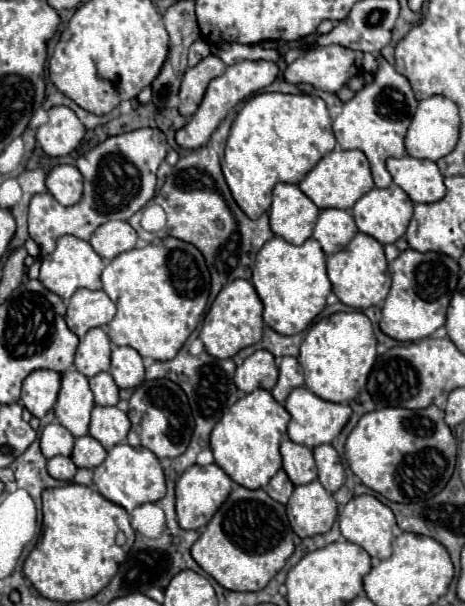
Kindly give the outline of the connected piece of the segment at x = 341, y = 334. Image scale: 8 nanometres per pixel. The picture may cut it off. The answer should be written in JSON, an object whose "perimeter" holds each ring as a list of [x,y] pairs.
{"perimeter":[[[347,311],[335,313],[311,325],[301,343],[298,362],[305,369],[305,387],[317,397],[333,403],[349,403],[365,387],[369,371],[376,362],[378,341],[373,335],[371,321],[365,313]]]}

